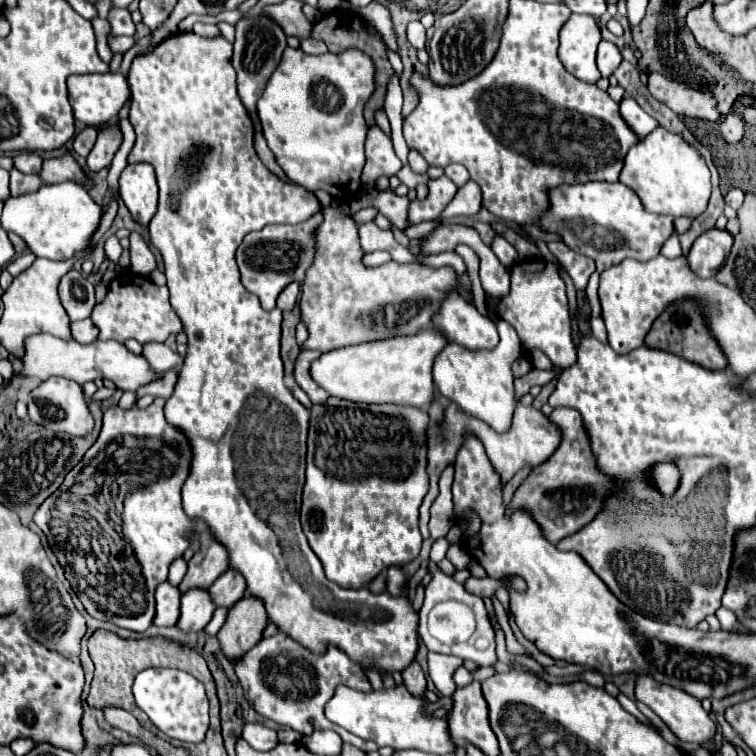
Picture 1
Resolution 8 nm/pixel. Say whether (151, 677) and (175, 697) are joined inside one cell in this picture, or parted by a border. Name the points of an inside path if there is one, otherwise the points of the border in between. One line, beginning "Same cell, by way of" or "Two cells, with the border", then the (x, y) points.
Same cell, by way of (161, 703)

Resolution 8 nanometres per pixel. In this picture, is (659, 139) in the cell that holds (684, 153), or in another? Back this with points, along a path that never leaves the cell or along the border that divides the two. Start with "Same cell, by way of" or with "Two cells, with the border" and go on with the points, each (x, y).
Same cell, by way of (658, 140)

